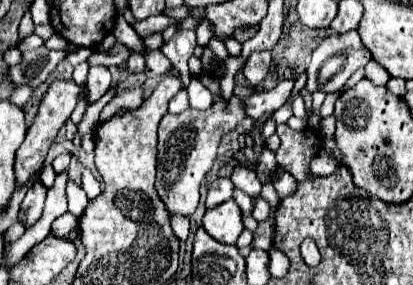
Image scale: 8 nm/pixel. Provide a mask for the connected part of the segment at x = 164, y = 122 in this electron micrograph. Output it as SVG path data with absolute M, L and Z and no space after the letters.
M232 96L228 104L224 100L214 102L210 110L194 110L188 108L180 114L164 114L158 126L158 154L156 154L156 180L154 188L164 200L164 206L168 208L168 214L180 214L180 216L190 216L194 214L198 206L198 190L200 184L206 176L206 172L212 168L216 150L220 146L222 136L232 132L238 122L242 122L244 110L242 102Z

